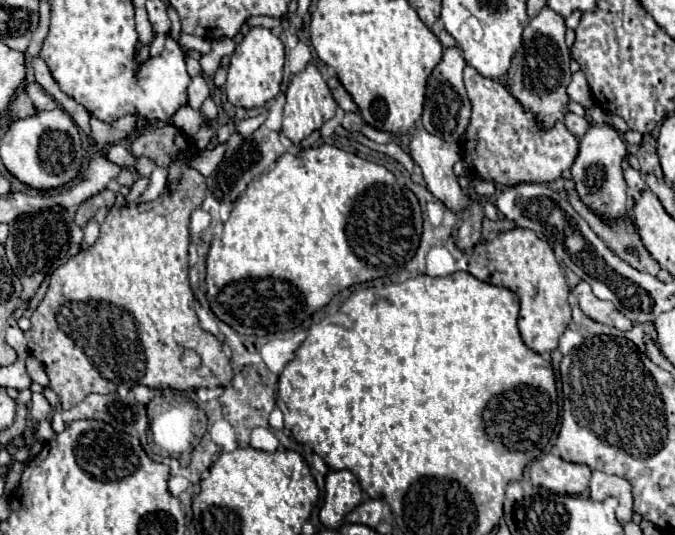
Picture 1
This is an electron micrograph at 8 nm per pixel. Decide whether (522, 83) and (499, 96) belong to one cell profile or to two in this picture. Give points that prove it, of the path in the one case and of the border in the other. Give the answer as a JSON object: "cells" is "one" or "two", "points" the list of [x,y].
{"cells":"two","points":[[504,80],[504,85],[507,87],[508,92],[520,103],[520,106],[524,107],[524,110],[532,114],[535,122]]}

